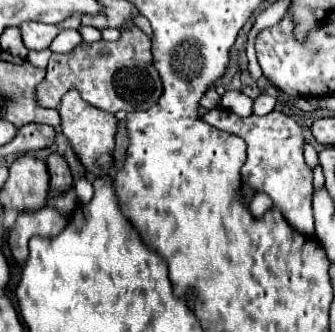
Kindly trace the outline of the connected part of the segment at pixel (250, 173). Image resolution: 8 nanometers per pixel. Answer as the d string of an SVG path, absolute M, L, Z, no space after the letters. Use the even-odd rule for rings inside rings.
M215 107L201 117L205 123L237 133L247 143L247 161L241 167L243 183L251 185L259 193L267 193L273 199L273 205L281 209L283 217L303 235L313 235L313 211L311 211L311 195L313 195L313 175L309 165L303 159L303 133L301 127L281 111L271 111L263 117L249 115L239 117L231 109Z

